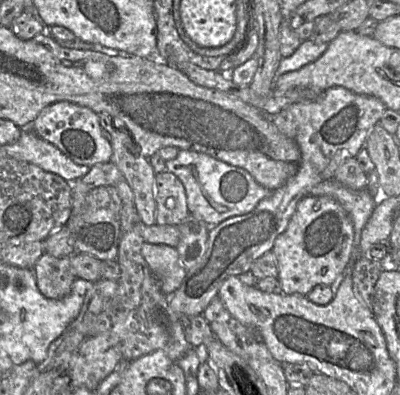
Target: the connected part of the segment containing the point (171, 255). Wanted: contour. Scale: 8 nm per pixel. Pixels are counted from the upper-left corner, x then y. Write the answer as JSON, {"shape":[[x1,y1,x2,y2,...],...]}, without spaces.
{"shape":[[144,242,141,253,164,294,170,294,181,285,186,269,175,247]]}

